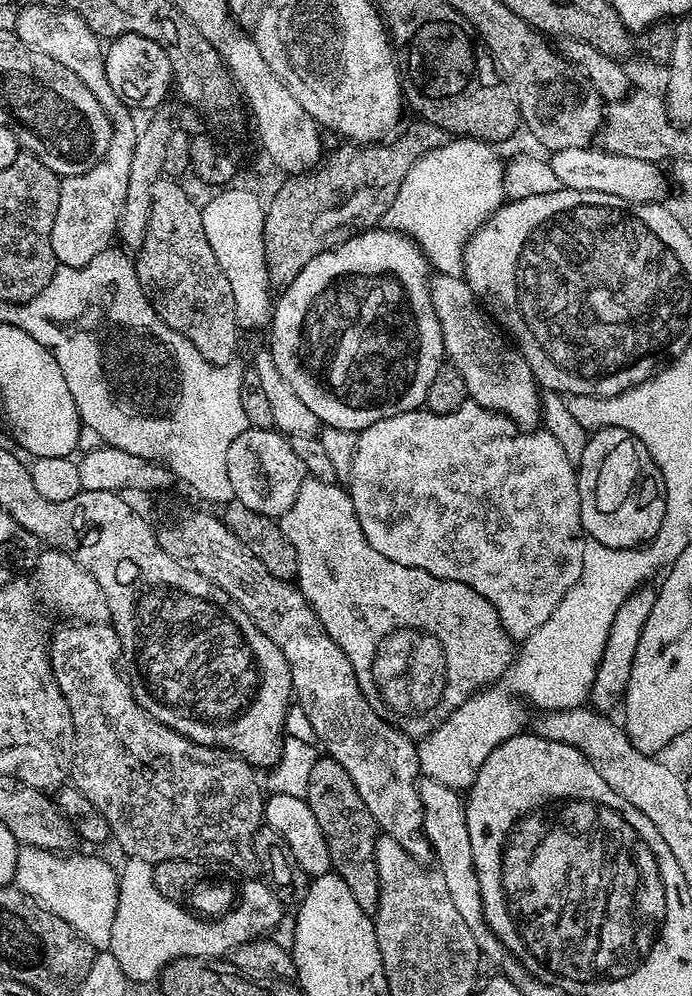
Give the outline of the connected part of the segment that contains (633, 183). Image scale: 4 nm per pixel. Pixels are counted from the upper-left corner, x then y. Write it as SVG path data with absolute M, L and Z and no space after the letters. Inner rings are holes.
M596 146L586 148L567 148L551 153L550 163L563 187L597 192L598 194L614 194L631 204L647 204L660 202L668 192L669 181L659 172L657 165L651 160L626 158L613 152L605 152Z

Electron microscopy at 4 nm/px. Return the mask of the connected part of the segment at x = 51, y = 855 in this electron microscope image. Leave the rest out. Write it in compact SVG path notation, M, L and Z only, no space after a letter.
M24 846L16 853L16 878L15 887L30 898L34 898L62 922L66 922L81 936L84 941L96 950L107 950L110 946L110 928L114 926L114 910L118 906L118 890L120 881L115 867L111 868L104 860L96 856L76 856L77 854L61 854L55 850L39 846Z

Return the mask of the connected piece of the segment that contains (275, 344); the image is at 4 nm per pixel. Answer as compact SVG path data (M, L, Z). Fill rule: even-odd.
M377 226L366 232L359 232L352 236L346 242L342 242L336 248L331 248L328 252L318 254L292 280L288 281L284 292L279 293L272 309L272 319L270 329L272 328L272 361L274 366L278 366L278 374L290 382L290 390L306 402L306 407L312 413L318 414L321 425L328 428L337 428L338 430L350 430L360 433L366 426L374 426L374 422L382 422L382 418L394 418L398 414L415 412L428 399L430 382L434 382L434 374L438 374L440 365L445 363L444 339L438 318L434 314L434 306L430 298L430 265L424 253L413 242L410 237L402 232L393 232L383 226Z

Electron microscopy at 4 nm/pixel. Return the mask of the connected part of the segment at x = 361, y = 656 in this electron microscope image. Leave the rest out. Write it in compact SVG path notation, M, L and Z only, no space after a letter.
M306 478L294 498L294 506L290 506L290 510L286 510L286 514L279 517L278 523L282 534L286 534L290 546L294 546L294 550L298 554L296 580L300 593L311 604L314 614L320 619L320 624L326 630L328 637L346 654L356 675L356 685L359 686L360 692L387 723L413 738L428 736L439 724L446 722L446 718L450 718L450 714L454 714L454 710L458 710L458 706L462 706L462 702L466 702L477 692L495 685L507 673L514 659L514 641L502 626L500 615L494 610L494 606L490 602L486 602L486 598L482 598L482 594L478 594L478 590L470 590L470 586L466 586L466 582L438 578L426 570L418 570L414 566L402 566L402 562L390 562L390 558L386 558L386 554L378 554L378 550L374 550L374 546L370 546L370 542L366 542L366 534L362 534L362 526L358 526L358 518L354 514L352 499L348 497L347 491L339 483L327 484L321 480Z

